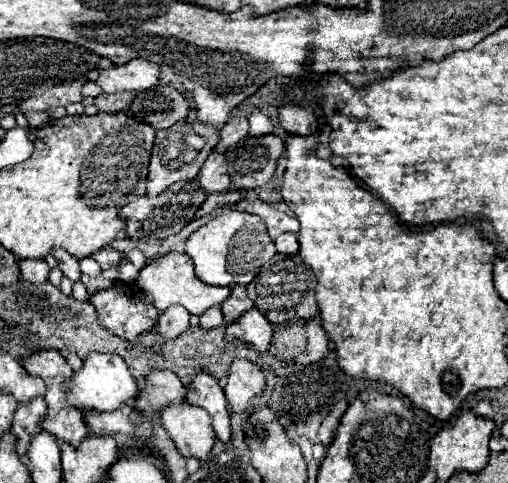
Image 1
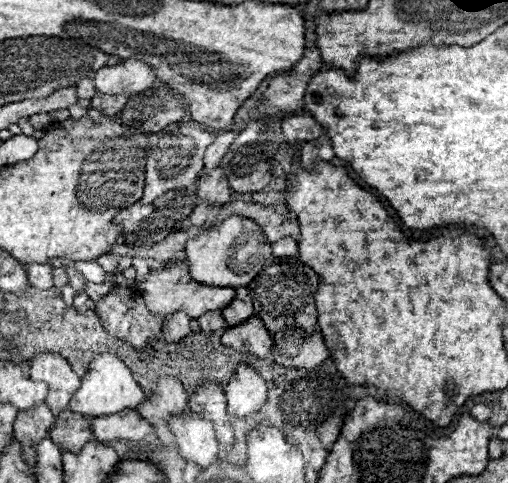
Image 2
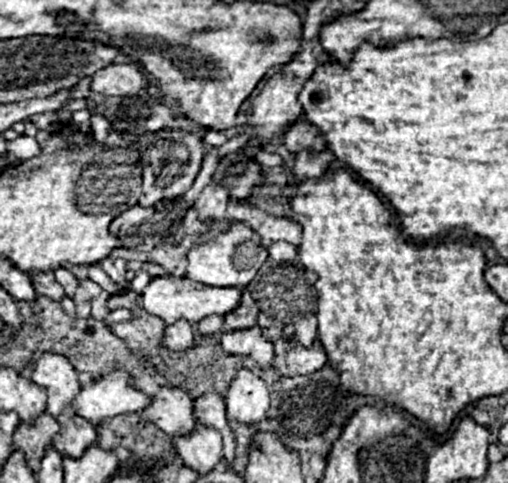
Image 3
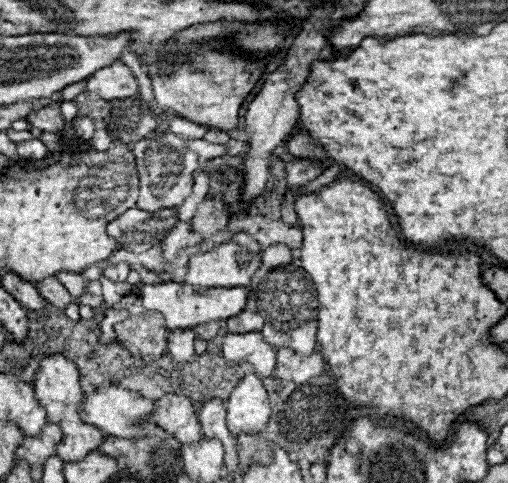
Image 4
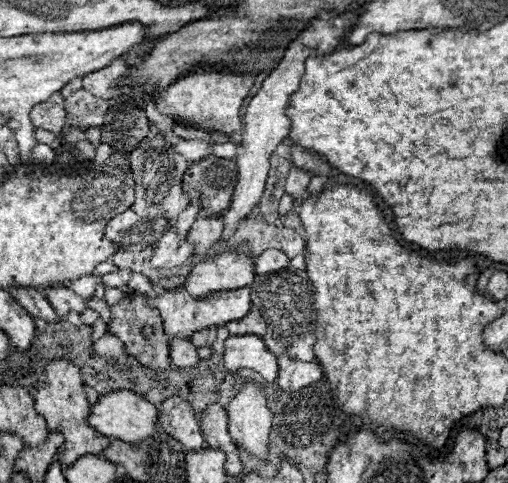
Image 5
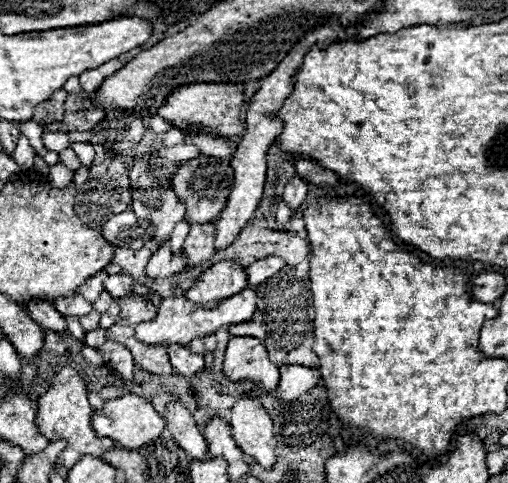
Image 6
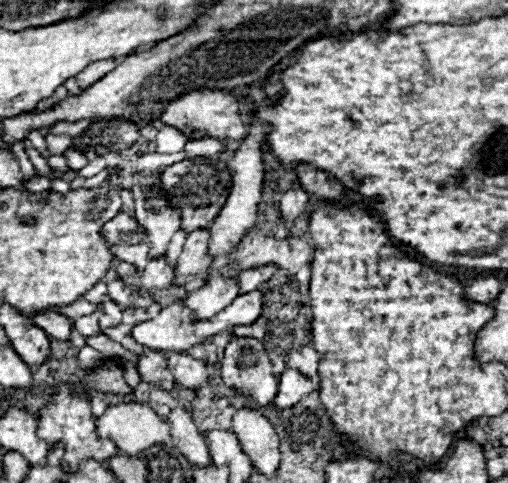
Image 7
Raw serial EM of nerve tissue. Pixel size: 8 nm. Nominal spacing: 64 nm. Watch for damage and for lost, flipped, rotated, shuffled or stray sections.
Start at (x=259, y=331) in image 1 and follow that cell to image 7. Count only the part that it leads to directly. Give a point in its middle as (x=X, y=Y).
(x=257, y=380)

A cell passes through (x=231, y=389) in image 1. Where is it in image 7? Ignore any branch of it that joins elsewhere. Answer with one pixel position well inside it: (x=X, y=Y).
(x=258, y=438)

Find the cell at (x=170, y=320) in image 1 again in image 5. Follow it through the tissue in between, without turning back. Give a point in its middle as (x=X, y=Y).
(x=184, y=355)

